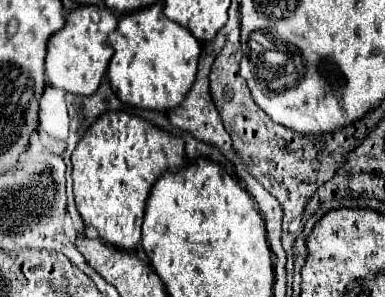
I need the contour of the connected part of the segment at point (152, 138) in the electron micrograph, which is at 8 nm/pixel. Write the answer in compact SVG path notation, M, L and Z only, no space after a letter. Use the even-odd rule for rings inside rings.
M108 111L100 115L84 133L72 153L72 179L76 207L84 219L96 227L100 239L118 249L138 249L144 203L154 181L168 169L180 169L186 163L184 141L158 129L146 119Z

